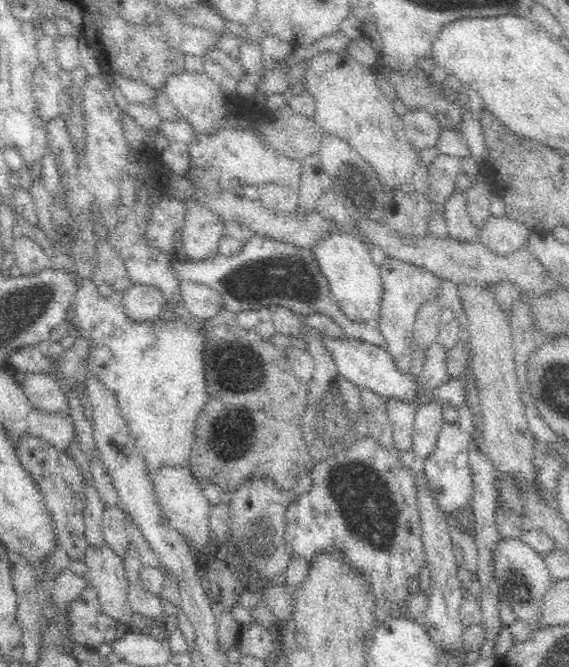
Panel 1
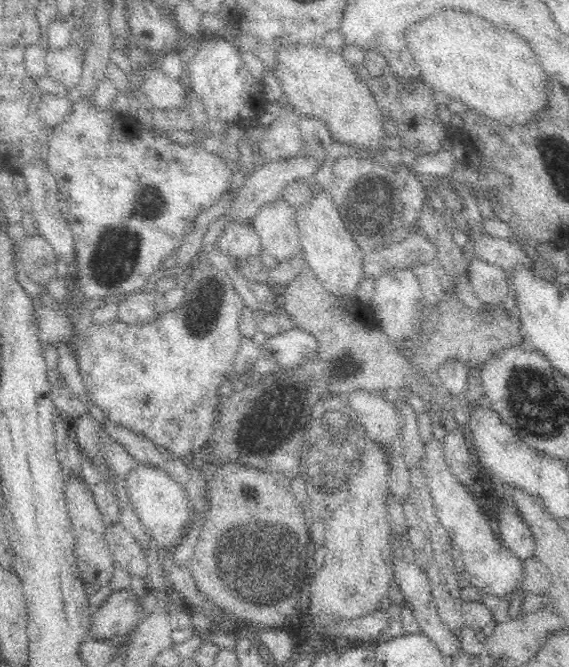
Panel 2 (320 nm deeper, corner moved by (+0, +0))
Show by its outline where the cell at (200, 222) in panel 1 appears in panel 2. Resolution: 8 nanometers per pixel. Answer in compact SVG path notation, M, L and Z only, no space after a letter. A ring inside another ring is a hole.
M234 222L226 226L215 243L232 261L258 257L262 252L260 237L250 222Z

